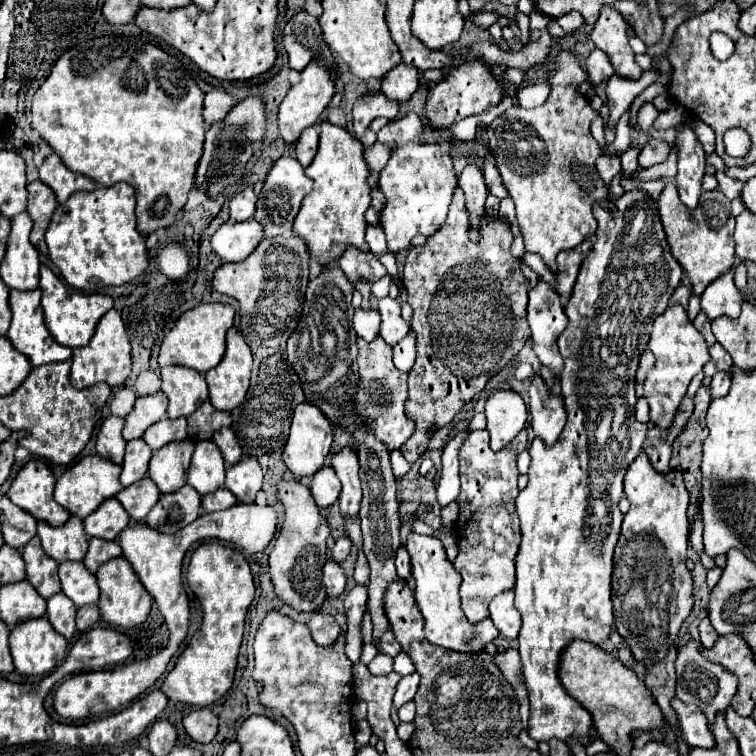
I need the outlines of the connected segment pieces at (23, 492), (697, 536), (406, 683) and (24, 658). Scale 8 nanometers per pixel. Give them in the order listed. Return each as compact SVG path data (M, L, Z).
M30 459L12 481L8 497L38 521L48 521L48 525L60 527L68 521L70 513L54 501L54 485L56 479L48 465L40 459Z
M696 517L692 529L690 529L690 545L694 547L694 551L698 555L702 555L704 551L704 543L702 543L702 523L700 523L700 517Z
M412 673L402 677L402 681L398 682L393 698L393 706L396 709L402 707L404 703L408 703L408 701L414 699L414 695L416 695L418 690L419 681L420 676L417 673Z
M46 617L18 623L10 631L10 653L22 675L48 675L66 657L66 645Z

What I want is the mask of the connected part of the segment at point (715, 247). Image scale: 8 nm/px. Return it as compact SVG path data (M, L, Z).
M666 181L666 187L658 199L658 215L664 225L666 241L670 245L672 257L682 265L684 273L690 279L692 293L700 295L704 289L732 269L734 263L734 215L730 211L730 199L726 199L720 191L702 193L702 205L696 211L686 209L678 197L678 189L674 181Z

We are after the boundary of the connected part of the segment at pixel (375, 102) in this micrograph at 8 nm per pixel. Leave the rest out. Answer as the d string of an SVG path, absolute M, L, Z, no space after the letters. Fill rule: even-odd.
M366 91L354 103L354 137L360 137L376 117L394 119L398 115L398 107L398 103L388 101L380 91Z

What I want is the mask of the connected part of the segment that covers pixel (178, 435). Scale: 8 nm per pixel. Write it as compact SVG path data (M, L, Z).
M160 419L152 427L146 429L142 437L152 451L158 451L160 447L172 443L172 441L184 441L186 439L186 419Z

